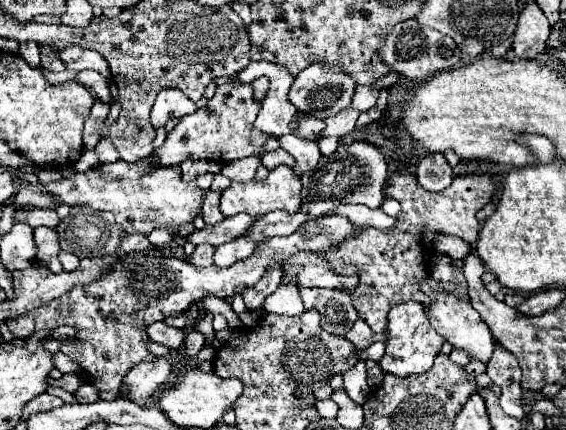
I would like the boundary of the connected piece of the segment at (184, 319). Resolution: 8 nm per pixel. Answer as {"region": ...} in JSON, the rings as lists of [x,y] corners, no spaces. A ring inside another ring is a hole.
{"region":[[[191,307],[189,313],[181,313],[181,315],[177,315],[177,317],[167,317],[165,323],[169,326],[181,327],[181,329],[183,329],[183,327],[193,327],[195,321],[199,319],[197,315],[199,315],[199,309],[197,309],[197,307]]]}

